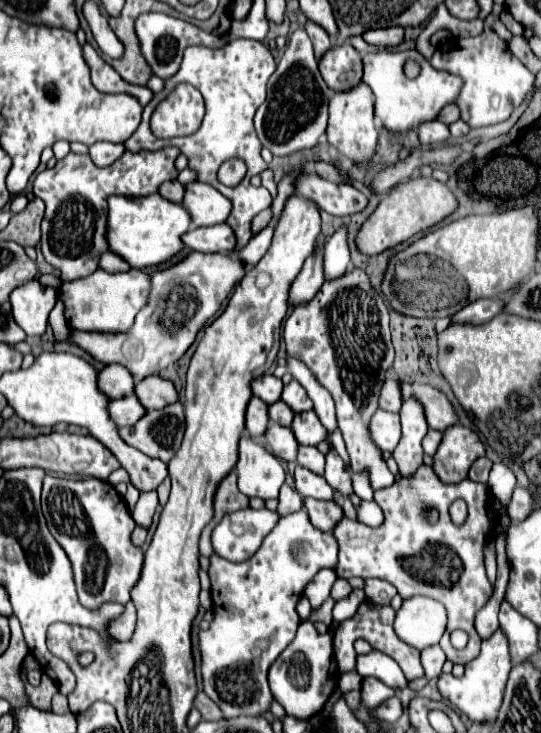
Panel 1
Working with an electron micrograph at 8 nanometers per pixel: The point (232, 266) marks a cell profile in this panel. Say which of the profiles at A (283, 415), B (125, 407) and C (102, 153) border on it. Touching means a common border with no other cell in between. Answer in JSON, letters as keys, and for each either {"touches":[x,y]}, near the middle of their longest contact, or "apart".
{"A":"apart","B":"apart","C":"apart"}

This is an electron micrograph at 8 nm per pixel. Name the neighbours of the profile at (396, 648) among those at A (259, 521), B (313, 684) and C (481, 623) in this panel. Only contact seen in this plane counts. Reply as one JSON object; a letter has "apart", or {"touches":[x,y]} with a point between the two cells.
{"A":"apart","B":{"touches":[333,652]},"C":"apart"}

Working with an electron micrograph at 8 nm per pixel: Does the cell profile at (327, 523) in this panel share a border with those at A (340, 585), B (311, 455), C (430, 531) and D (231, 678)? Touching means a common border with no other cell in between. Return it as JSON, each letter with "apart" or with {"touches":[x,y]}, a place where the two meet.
{"A":"apart","B":"apart","C":{"touches":[337,523]},"D":{"touches":[312,523]}}

